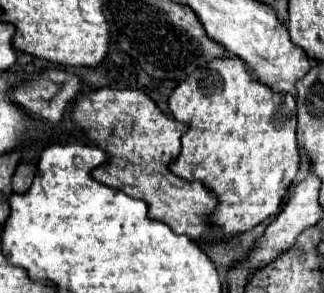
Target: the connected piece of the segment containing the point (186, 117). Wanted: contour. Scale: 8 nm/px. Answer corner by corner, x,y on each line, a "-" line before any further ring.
221,58
213,60
207,68
199,68
181,82
169,96
169,110
177,122
187,124
187,132
181,140
183,150
179,158
169,164
169,170
185,180
201,180
201,184
215,194
217,206
207,216
207,222
219,226
225,236
231,236
243,234
279,212
299,170
299,148
295,142
297,114
291,94
273,92
269,86
253,80
241,58

